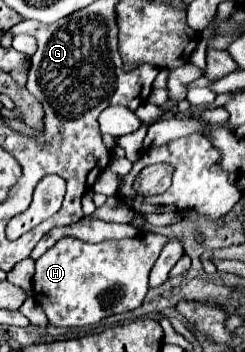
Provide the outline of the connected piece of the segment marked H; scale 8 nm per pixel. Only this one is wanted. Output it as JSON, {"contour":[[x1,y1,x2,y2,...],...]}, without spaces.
{"contour":[[153,232,101,244,87,244,71,236,61,238,35,260,33,296,53,326,87,326,105,316,133,310,147,294,149,270,165,242,165,236]]}

